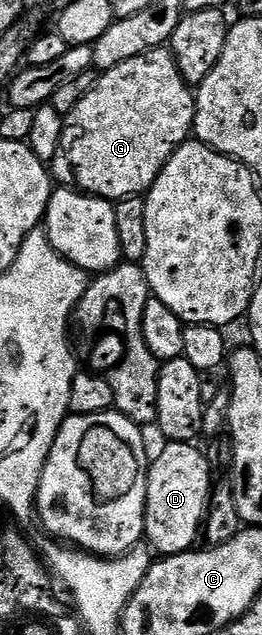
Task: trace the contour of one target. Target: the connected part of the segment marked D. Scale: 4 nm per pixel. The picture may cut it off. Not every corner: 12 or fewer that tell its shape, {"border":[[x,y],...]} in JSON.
{"border":[[196,444],[149,467],[144,540],[174,557],[198,544],[214,480]]}

